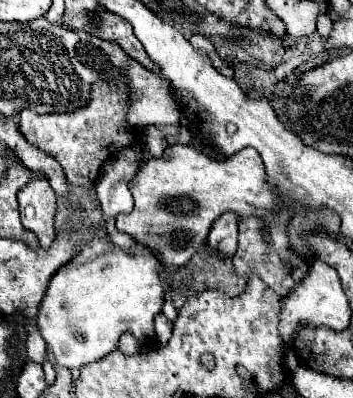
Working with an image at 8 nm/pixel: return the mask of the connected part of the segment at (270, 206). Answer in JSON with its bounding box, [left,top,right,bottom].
[115,145,278,267]

